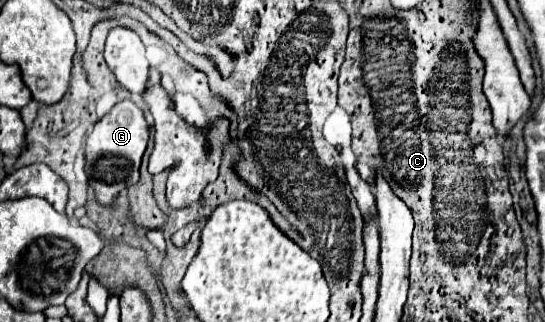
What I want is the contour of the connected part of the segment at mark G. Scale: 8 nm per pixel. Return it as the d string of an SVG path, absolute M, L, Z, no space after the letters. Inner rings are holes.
M131 99L117 103L103 119L93 125L93 131L89 133L85 145L85 173L89 175L89 187L95 191L95 197L101 205L113 205L123 189L139 181L139 165L147 149L149 135L151 129L145 121L143 109Z

